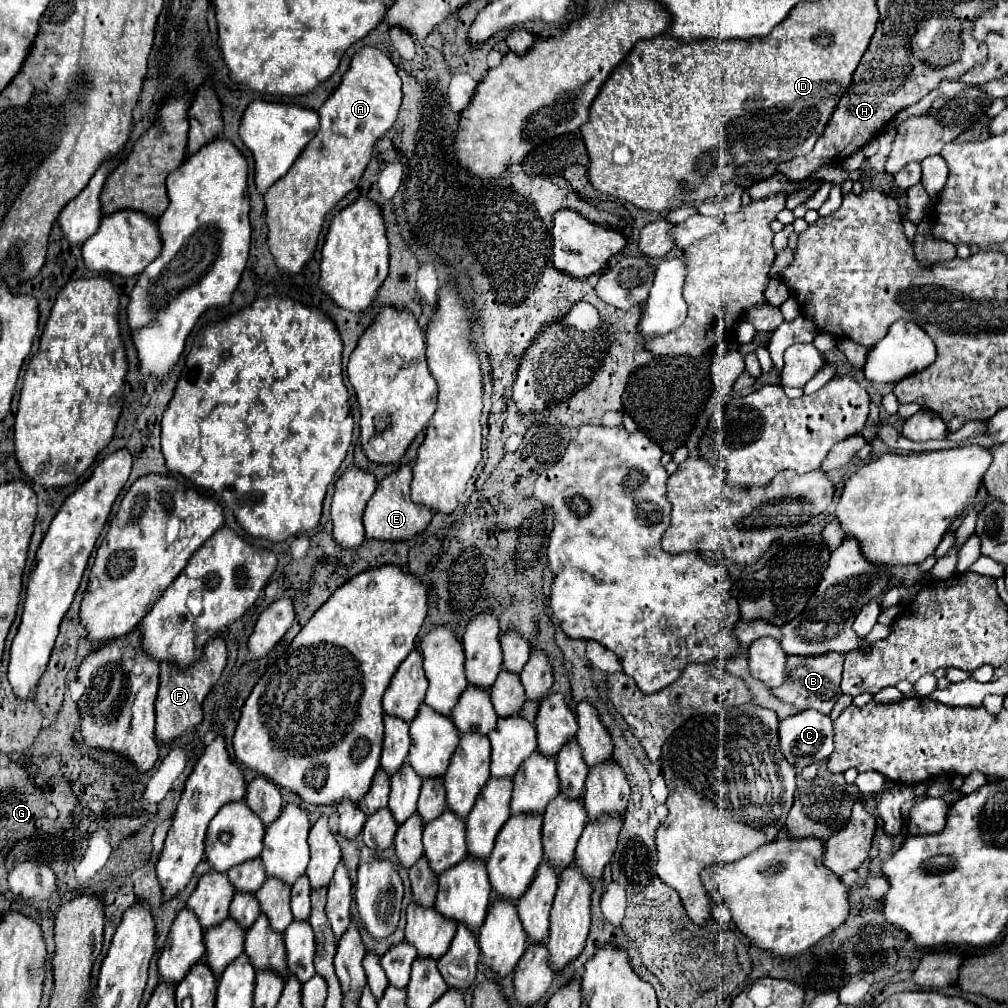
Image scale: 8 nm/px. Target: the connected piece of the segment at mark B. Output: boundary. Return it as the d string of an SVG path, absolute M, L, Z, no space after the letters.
M829 652L821 656L789 656L787 658L787 682L779 688L773 688L771 692L783 700L789 702L801 710L815 708L823 714L831 714L835 700L839 698L841 690L841 670L843 670L843 654Z

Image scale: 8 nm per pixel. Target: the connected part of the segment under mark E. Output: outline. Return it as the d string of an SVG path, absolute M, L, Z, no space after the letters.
M403 464L395 472L383 478L379 482L375 494L369 498L369 504L363 514L363 526L367 538L377 540L409 540L415 534L423 532L431 520L431 510L427 506L415 504L409 496L409 484L411 484L411 464Z

